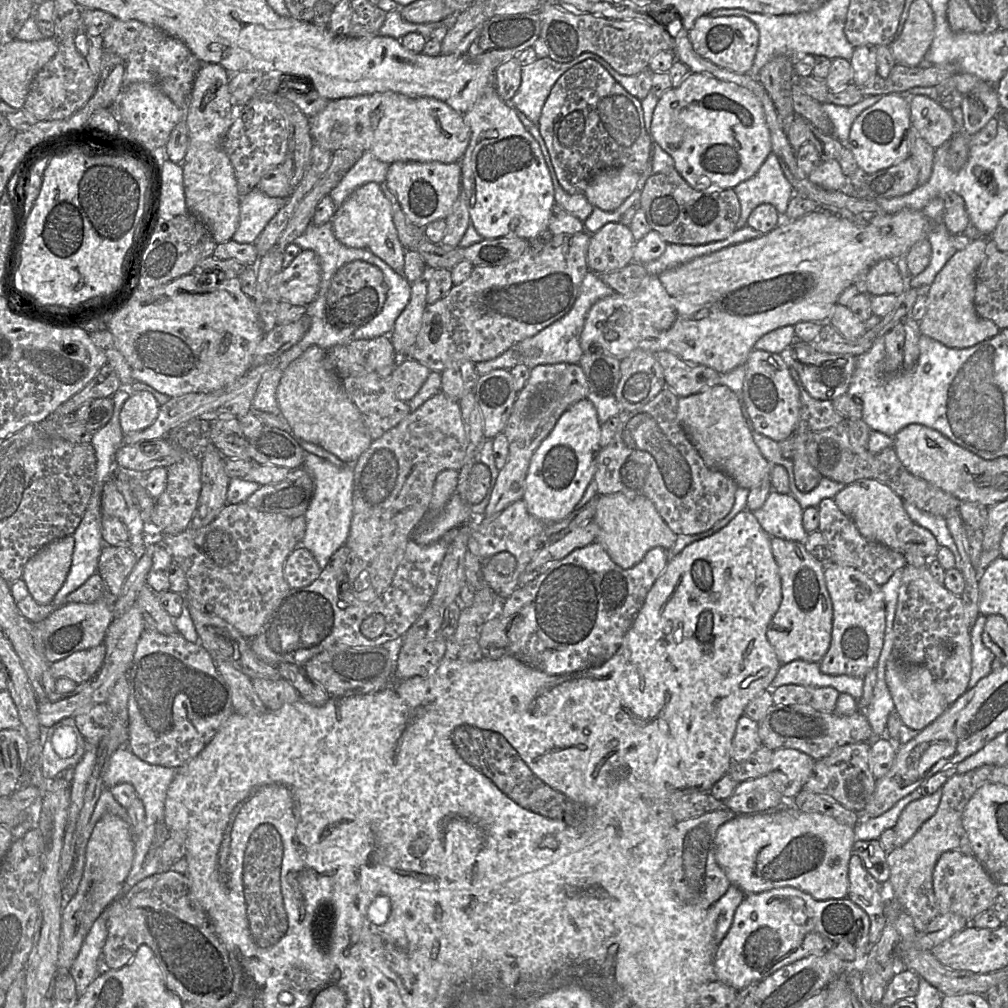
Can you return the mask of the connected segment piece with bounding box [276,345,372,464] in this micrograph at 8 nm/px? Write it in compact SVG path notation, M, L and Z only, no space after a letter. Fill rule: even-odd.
M317 345L310 346L287 366L277 387L276 398L281 415L295 436L322 447L346 464L354 464L372 442L360 411L349 398L336 372L330 369L326 351Z

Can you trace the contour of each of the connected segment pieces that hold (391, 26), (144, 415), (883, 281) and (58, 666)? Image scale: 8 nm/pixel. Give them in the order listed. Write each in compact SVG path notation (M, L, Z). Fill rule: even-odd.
M393 10L387 12L385 21L379 31L379 35L401 39L408 33L419 33L426 39L429 39L434 29L442 24L446 24L449 28L454 19L455 16L449 16L439 22L415 24L405 21L400 14L400 10Z
M147 391L130 395L120 411L120 425L124 435L139 432L150 427L156 420L160 405Z
M890 259L874 264L866 276L867 292L870 296L885 294L900 295L907 288L907 281L900 275L898 266Z
M105 643L95 647L76 651L70 656L50 665L54 678L67 677L77 685L92 678L100 669L106 655Z

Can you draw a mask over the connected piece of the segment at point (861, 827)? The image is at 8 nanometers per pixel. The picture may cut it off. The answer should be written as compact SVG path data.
M915 790L900 799L891 809L882 815L872 819L862 819L853 828L855 840L878 840L883 831L892 829L895 826L901 812L906 806L921 797L920 792Z

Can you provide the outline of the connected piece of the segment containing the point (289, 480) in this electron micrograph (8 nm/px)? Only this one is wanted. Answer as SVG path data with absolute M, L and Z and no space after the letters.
M303 467L290 470L287 477L276 484L260 486L245 503L257 511L283 514L291 519L304 516L314 497L313 477Z

